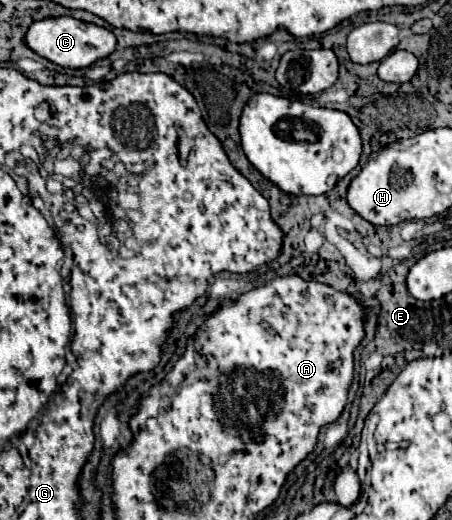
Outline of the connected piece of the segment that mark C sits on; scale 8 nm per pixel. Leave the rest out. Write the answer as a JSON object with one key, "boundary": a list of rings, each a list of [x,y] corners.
{"boundary":[[[60,16],[60,18],[46,18],[40,22],[34,22],[28,32],[26,32],[26,44],[30,50],[40,54],[42,58],[64,66],[64,68],[86,68],[108,54],[116,48],[116,36],[96,24],[86,24],[70,16]]]}

